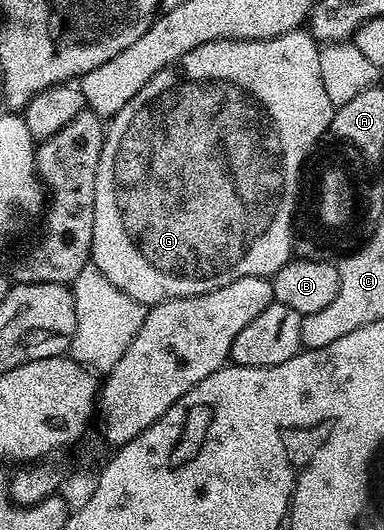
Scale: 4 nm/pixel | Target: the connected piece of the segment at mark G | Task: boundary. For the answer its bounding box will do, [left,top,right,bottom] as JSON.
[90,28,336,304]

